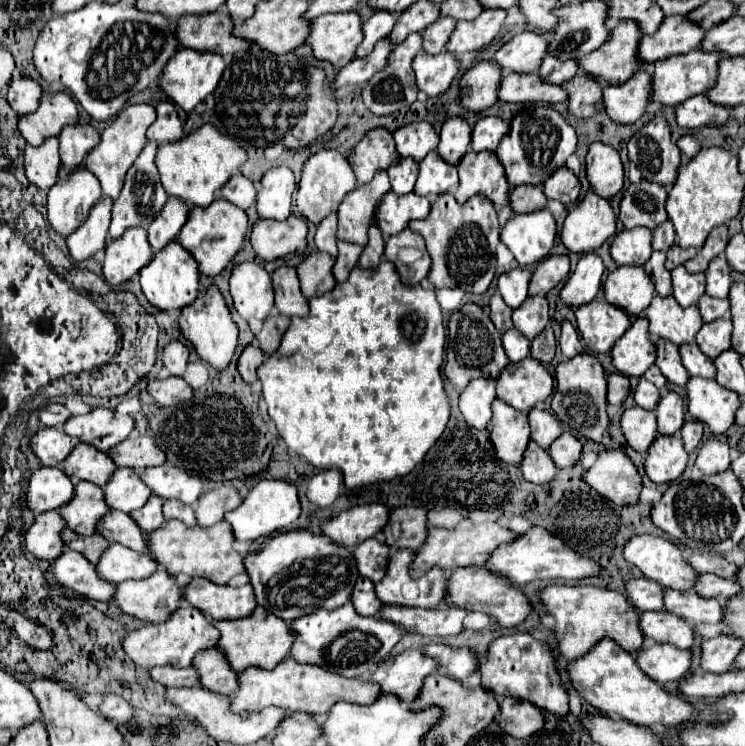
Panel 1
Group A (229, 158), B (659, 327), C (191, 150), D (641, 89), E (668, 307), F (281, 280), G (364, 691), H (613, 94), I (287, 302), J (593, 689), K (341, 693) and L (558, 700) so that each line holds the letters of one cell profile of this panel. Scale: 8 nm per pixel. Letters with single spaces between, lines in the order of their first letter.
A C
B E
D H
F I
G K
J
L

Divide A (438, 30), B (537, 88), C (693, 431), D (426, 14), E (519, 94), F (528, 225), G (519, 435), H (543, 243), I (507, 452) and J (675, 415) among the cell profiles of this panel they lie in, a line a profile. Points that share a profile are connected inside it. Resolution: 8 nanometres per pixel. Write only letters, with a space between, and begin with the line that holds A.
A
B E
C
D
F H
G I
J

